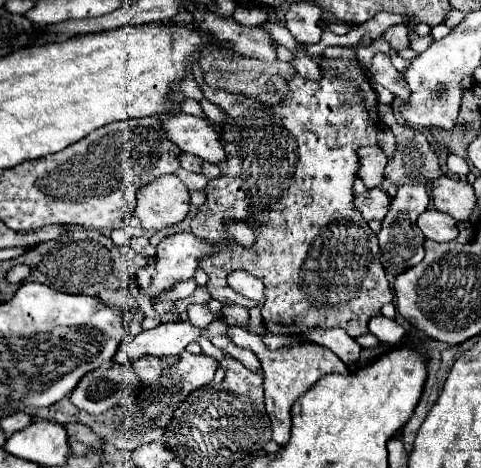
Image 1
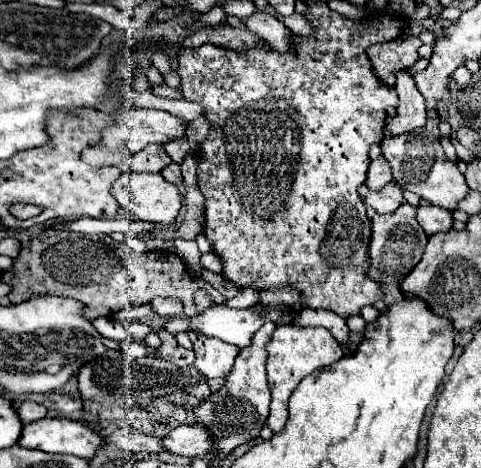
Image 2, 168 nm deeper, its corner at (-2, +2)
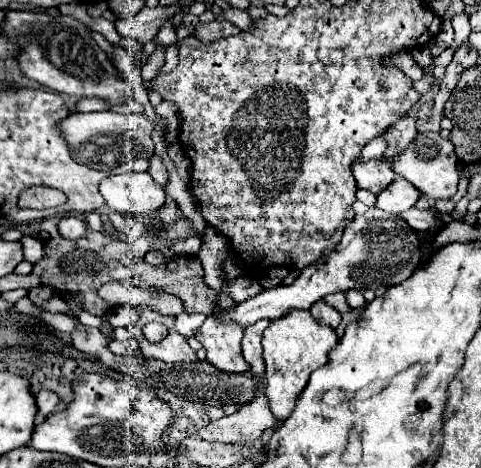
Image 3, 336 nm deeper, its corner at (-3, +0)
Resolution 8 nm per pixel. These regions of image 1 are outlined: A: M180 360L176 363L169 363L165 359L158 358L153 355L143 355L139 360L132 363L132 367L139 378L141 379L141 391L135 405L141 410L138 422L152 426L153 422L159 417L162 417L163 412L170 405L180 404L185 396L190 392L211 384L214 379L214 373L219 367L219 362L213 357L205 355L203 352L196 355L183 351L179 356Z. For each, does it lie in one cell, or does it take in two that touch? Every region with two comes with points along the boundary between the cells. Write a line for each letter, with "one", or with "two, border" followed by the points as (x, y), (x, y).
A: one

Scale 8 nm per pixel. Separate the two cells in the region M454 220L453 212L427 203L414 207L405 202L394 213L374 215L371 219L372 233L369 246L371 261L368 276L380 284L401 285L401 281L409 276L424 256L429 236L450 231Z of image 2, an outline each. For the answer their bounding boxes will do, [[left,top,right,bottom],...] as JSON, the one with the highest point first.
[[368,202,429,286],[416,203,455,236]]

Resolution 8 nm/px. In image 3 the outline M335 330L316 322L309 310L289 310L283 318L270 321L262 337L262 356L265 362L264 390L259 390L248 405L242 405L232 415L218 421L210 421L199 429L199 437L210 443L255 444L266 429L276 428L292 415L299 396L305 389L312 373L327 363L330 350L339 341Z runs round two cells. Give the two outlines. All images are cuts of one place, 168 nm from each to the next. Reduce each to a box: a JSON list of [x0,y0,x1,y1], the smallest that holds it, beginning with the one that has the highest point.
[[262,308,339,422],[199,390,280,444]]

